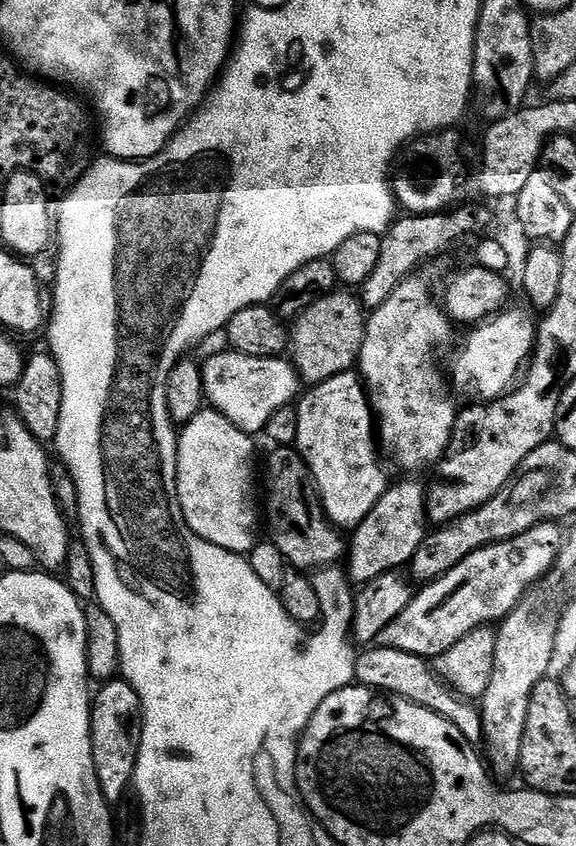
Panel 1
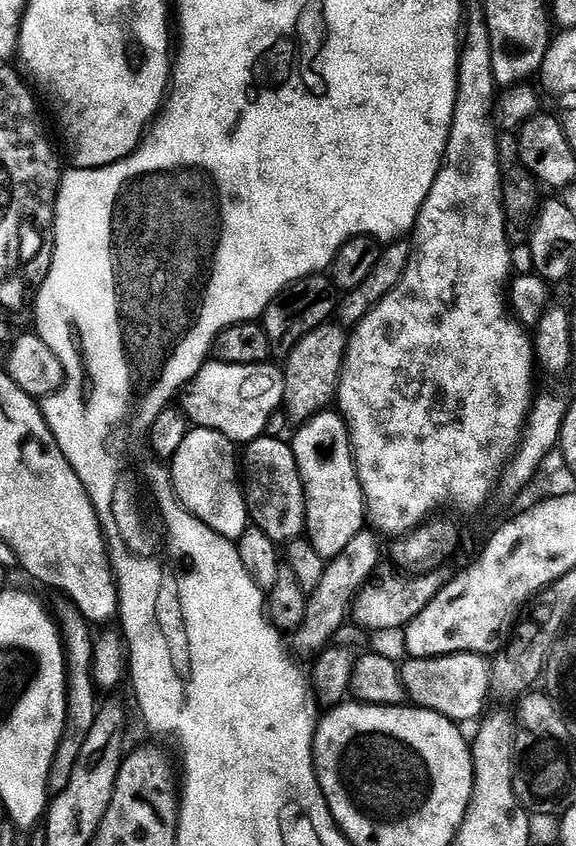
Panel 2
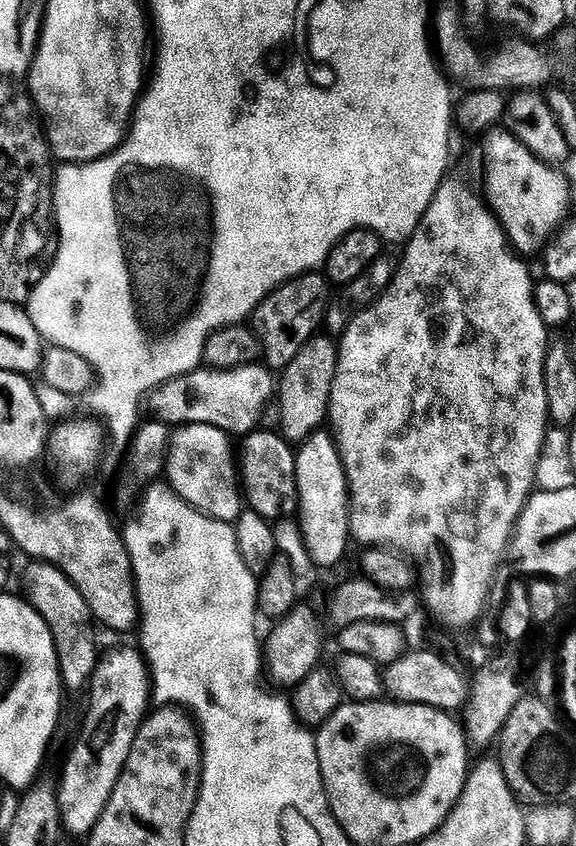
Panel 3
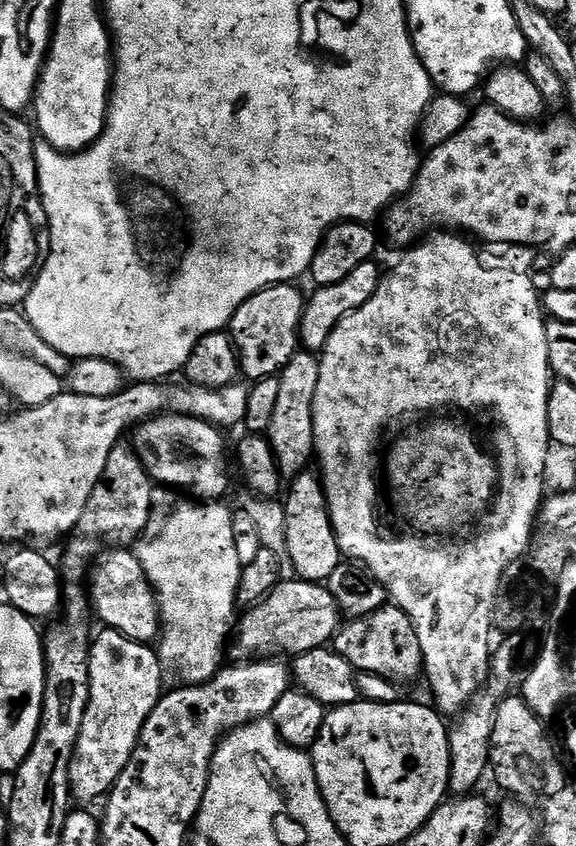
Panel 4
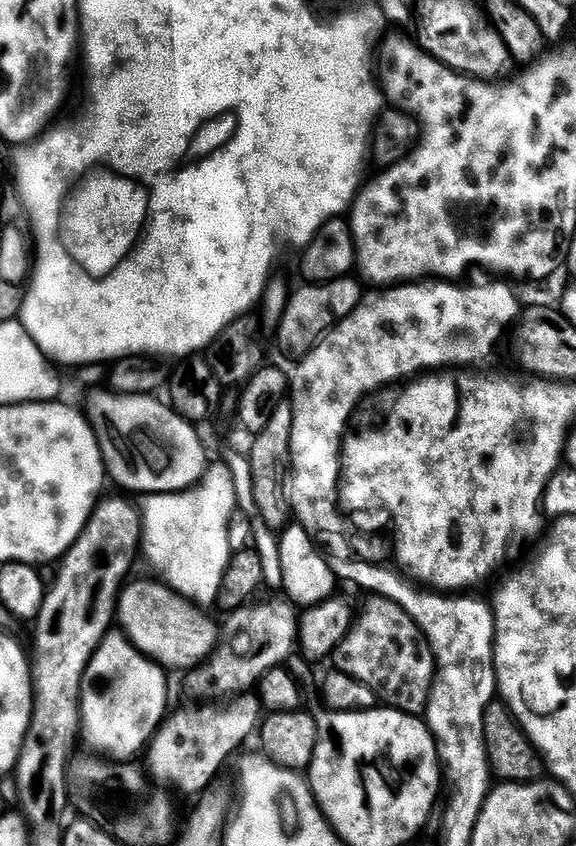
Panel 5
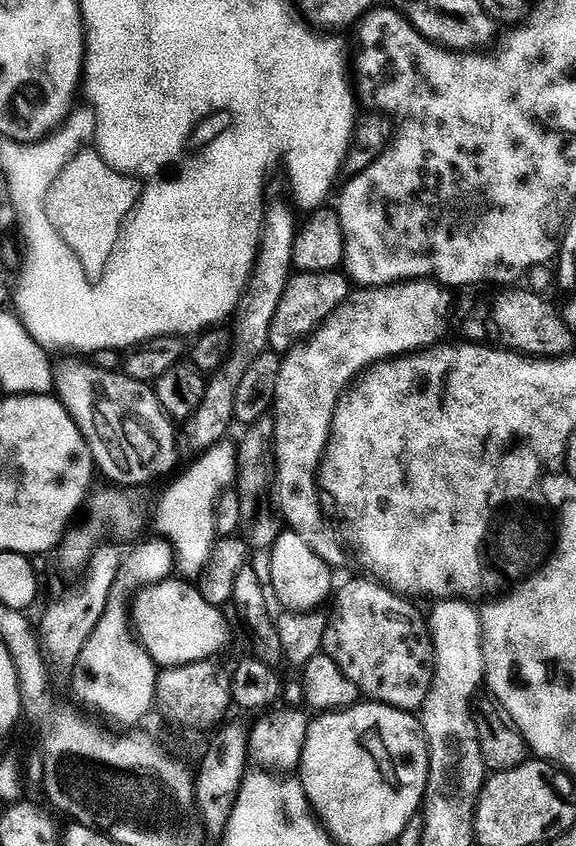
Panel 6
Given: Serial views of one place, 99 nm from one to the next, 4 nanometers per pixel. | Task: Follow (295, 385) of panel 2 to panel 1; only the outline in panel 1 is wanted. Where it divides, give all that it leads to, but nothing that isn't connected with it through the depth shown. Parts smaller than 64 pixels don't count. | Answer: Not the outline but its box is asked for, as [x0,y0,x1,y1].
[290,290,366,386]

